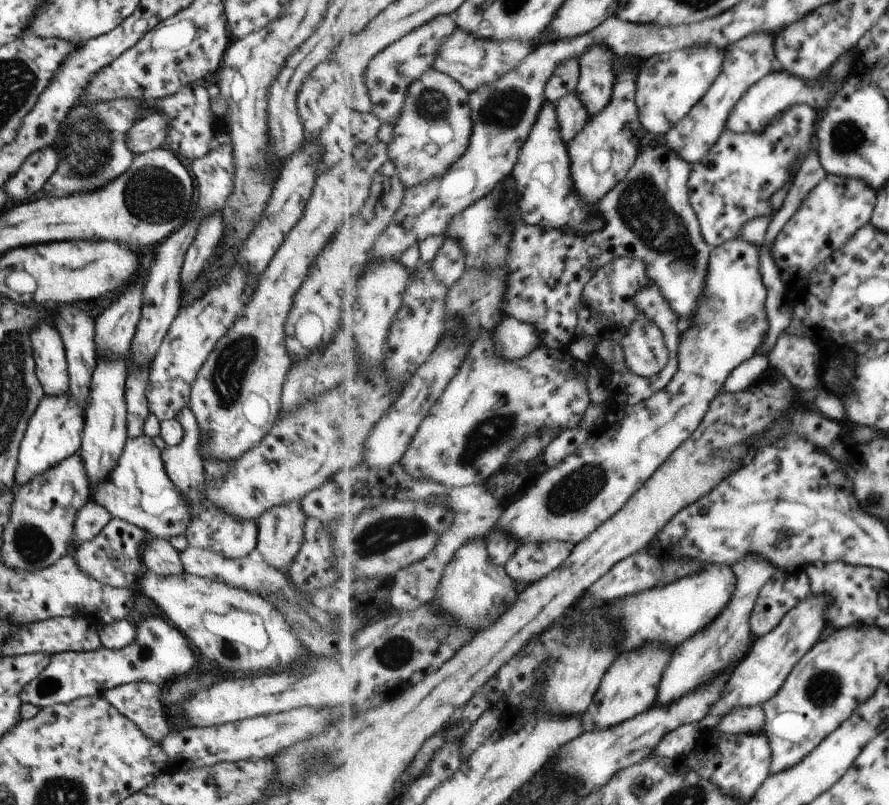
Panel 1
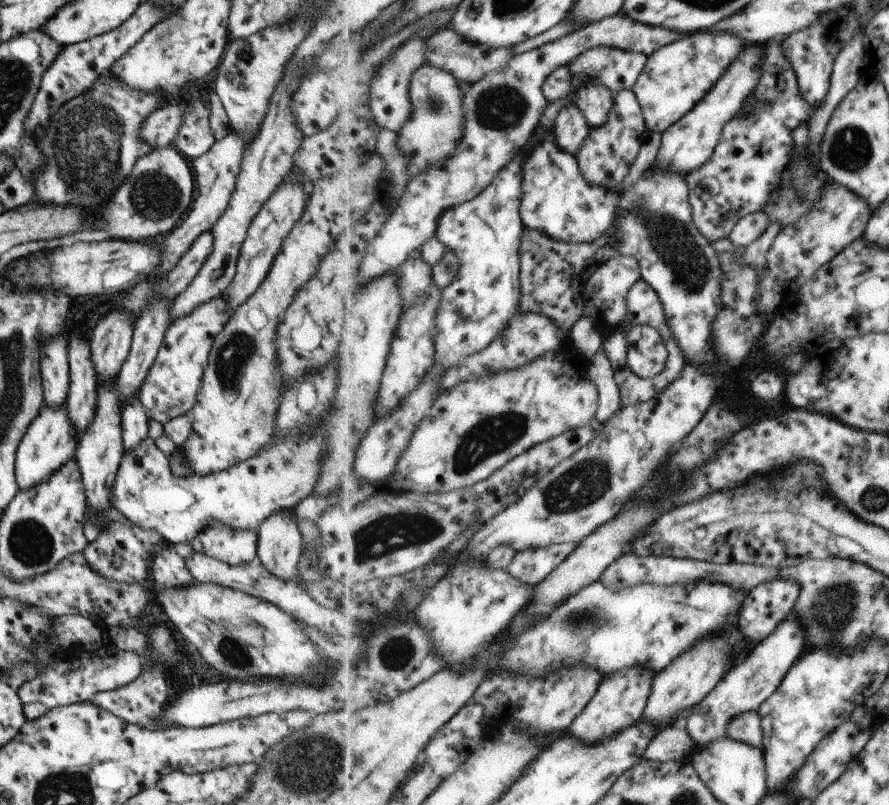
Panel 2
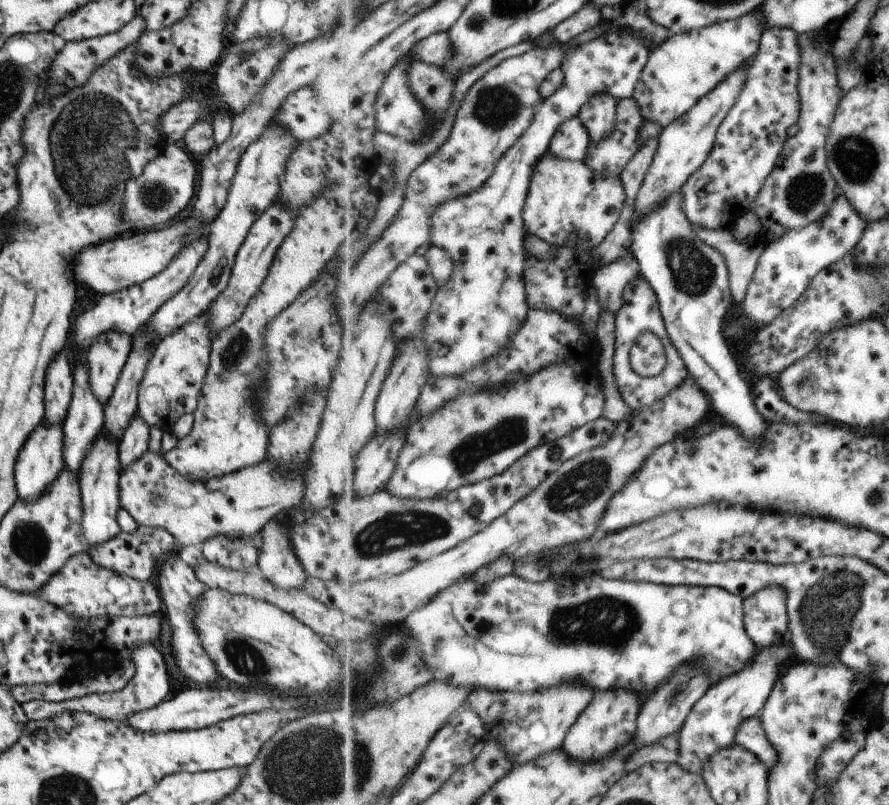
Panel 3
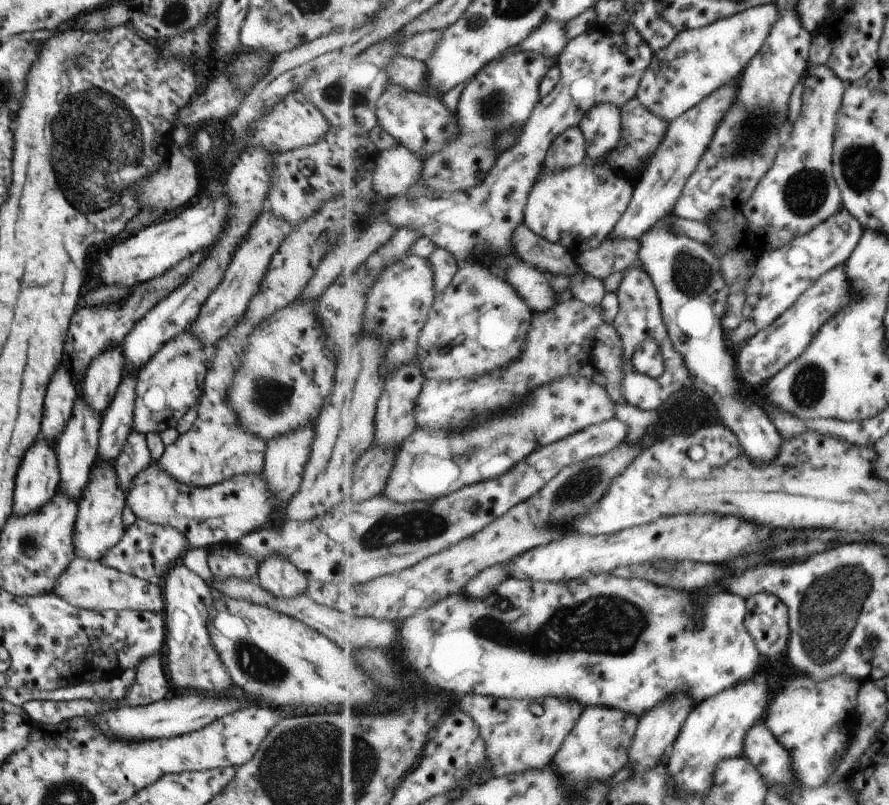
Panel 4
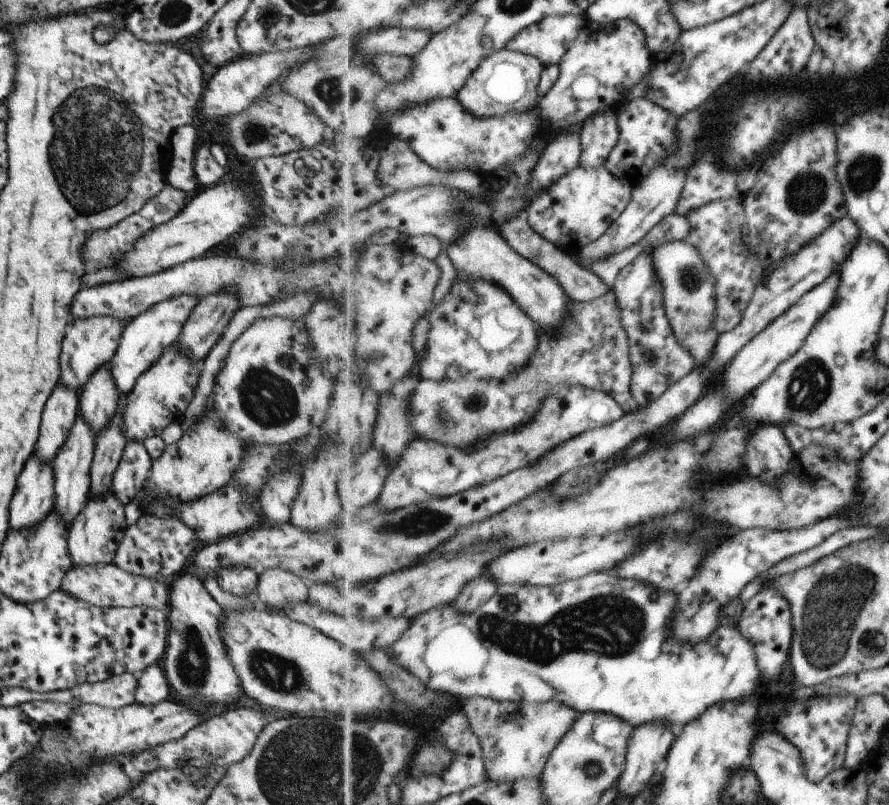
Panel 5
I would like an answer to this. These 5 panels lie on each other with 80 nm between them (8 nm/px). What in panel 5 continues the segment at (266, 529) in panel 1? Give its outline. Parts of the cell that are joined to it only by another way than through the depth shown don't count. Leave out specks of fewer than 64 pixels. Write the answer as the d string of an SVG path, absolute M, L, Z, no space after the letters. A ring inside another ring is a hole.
M267 569L258 574L256 582L257 606L280 611L285 605L305 601L308 584L283 569Z

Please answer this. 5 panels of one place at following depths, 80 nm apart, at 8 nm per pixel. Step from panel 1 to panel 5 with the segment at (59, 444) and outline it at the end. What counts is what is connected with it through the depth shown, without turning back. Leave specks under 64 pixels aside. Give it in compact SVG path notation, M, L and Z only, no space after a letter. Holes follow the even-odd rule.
M29 456L15 482L15 494L9 504L9 526L26 529L54 508L54 472L52 465Z

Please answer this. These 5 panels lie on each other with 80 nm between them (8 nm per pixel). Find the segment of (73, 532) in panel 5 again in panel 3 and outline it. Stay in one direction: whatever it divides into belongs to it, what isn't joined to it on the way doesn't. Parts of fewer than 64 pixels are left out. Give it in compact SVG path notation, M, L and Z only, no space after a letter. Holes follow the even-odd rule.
M103 426L101 433L99 433L94 441L91 441L90 448L86 450L86 453L82 458L82 466L78 470L78 487L80 488L80 501L82 504L80 525L83 533L83 542L85 542L85 550L87 552L91 547L95 545L102 545L110 540L110 538L116 537L116 534L121 531L116 523L116 512L119 510L118 505L118 478L121 471L120 462L118 459L118 442L111 437L108 437L103 433Z

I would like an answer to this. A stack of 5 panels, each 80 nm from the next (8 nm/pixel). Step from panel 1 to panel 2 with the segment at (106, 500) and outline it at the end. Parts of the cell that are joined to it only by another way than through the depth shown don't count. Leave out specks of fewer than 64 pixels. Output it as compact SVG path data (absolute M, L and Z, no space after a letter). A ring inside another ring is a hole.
M323 414L316 425L309 425L302 433L291 433L284 437L272 434L253 456L232 464L225 470L206 475L191 473L186 477L176 477L170 473L166 456L155 446L154 440L147 436L137 446L122 453L110 486L108 501L131 525L157 532L169 546L177 542L190 542L211 521L221 521L234 529L256 531L264 518L281 509L292 510L314 490L324 457L325 420L326 416Z

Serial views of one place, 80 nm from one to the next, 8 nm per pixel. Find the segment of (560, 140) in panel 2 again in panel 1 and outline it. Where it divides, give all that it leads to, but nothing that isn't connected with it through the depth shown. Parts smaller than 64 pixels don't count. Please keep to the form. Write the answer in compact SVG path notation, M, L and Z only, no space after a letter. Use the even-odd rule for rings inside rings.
M577 92L568 94L564 99L561 99L557 109L562 137L568 145L569 141L582 132L583 125L586 124L591 114L578 97Z

